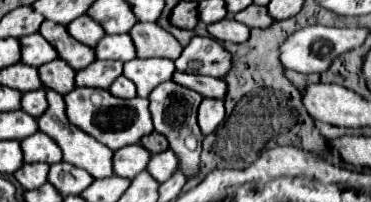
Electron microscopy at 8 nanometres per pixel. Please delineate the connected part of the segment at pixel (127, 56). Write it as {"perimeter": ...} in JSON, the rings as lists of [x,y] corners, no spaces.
{"perimeter":[[[129,33],[125,35],[105,35],[95,45],[97,59],[119,59],[119,61],[131,61],[137,57],[135,43]]]}

